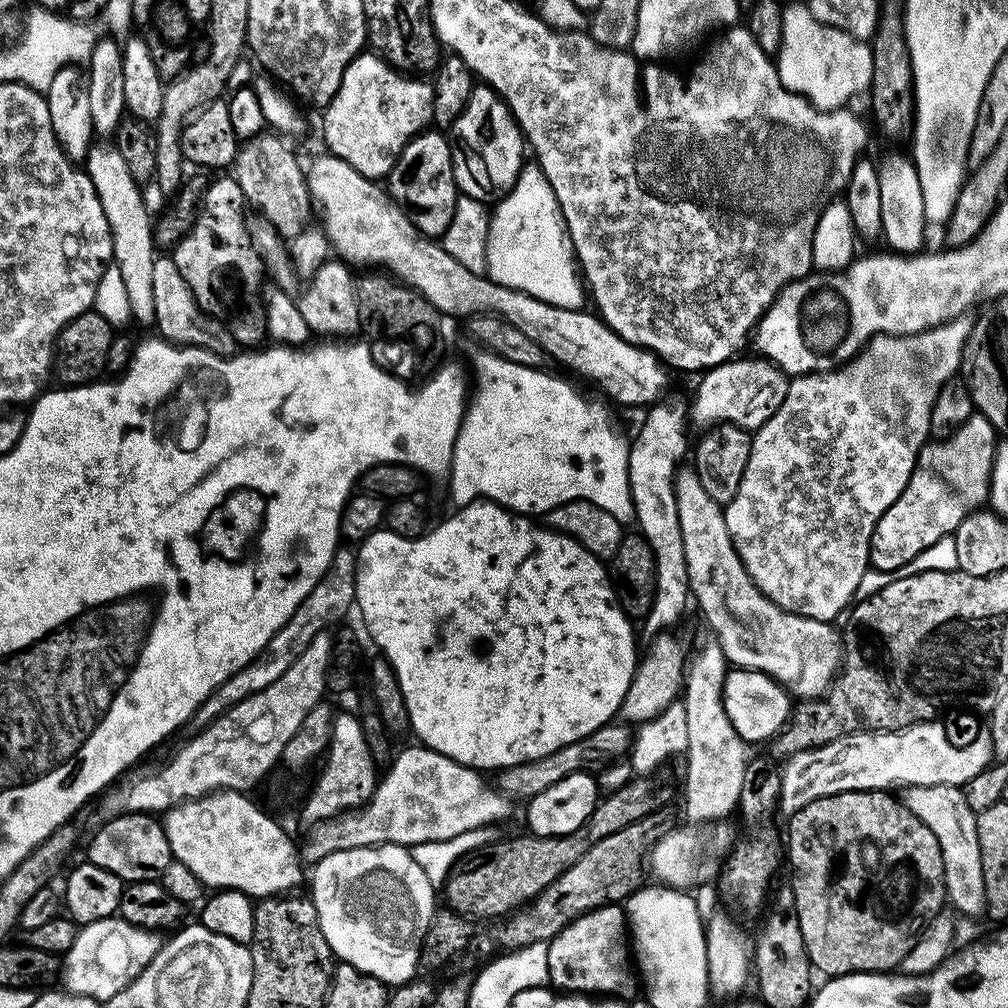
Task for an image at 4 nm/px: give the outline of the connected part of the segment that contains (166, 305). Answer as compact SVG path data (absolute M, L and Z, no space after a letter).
M157 255L153 262L153 294L154 312L156 314L154 328L165 340L171 340L181 346L205 348L219 356L230 356L237 351L238 345L230 334L223 320L216 320L203 312L182 274L178 274L178 266L174 266L171 255Z

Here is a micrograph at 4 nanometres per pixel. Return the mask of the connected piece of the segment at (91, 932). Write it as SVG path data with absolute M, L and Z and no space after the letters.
M119 915L85 924L77 931L73 945L63 953L63 987L73 996L88 996L91 1000L106 1002L114 998L114 994L126 990L126 986L150 966L162 944L159 933L134 926Z

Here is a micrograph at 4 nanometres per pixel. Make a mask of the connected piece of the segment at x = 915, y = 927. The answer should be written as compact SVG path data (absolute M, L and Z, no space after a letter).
M884 790L871 792L843 792L826 798L818 798L802 806L787 821L788 842L786 838L786 860L792 863L792 893L798 926L802 932L802 942L806 946L808 961L817 973L825 972L825 977L845 976L851 972L887 972L899 969L903 959L910 954L921 932L946 904L944 891L944 859L938 838L917 818L895 795Z

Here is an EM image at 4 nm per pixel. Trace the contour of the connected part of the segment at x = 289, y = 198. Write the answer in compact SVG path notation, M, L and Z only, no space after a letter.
M263 132L243 141L236 153L232 172L245 199L251 205L257 204L261 217L271 222L282 238L291 240L309 225L312 199L302 164L300 168L297 158L285 143L285 139L272 132Z

